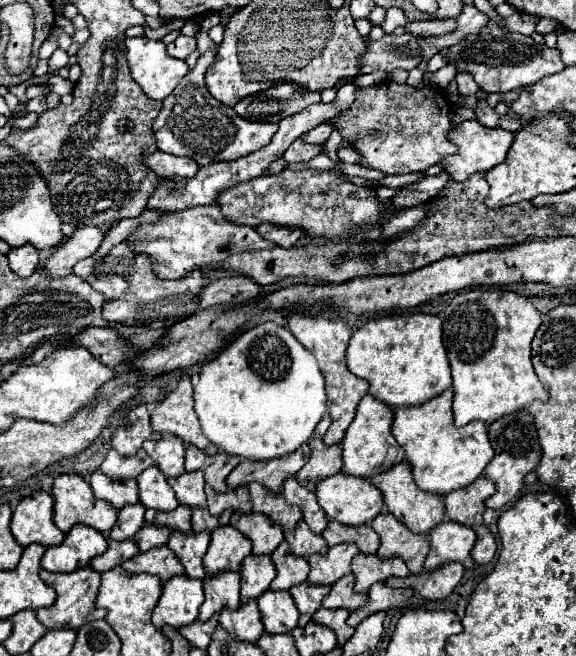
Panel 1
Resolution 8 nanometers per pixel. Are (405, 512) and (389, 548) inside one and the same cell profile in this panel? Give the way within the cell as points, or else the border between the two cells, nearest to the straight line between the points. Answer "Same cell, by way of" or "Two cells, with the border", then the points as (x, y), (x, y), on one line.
Two cells, with the border (385, 511), (395, 516), (414, 534), (429, 535)

